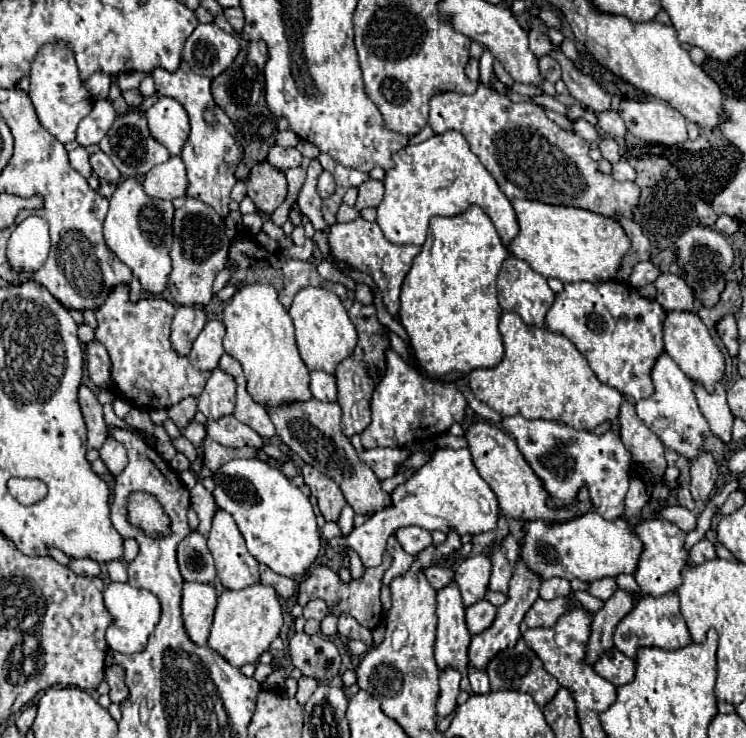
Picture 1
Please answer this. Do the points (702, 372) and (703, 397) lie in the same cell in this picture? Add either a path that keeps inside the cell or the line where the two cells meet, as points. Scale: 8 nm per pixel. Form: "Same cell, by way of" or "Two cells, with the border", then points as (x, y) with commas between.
Two cells, with the border (691, 381), (697, 381), (698, 383), (701, 383), (709, 392), (714, 391), (714, 385), (717, 382), (723, 381)

